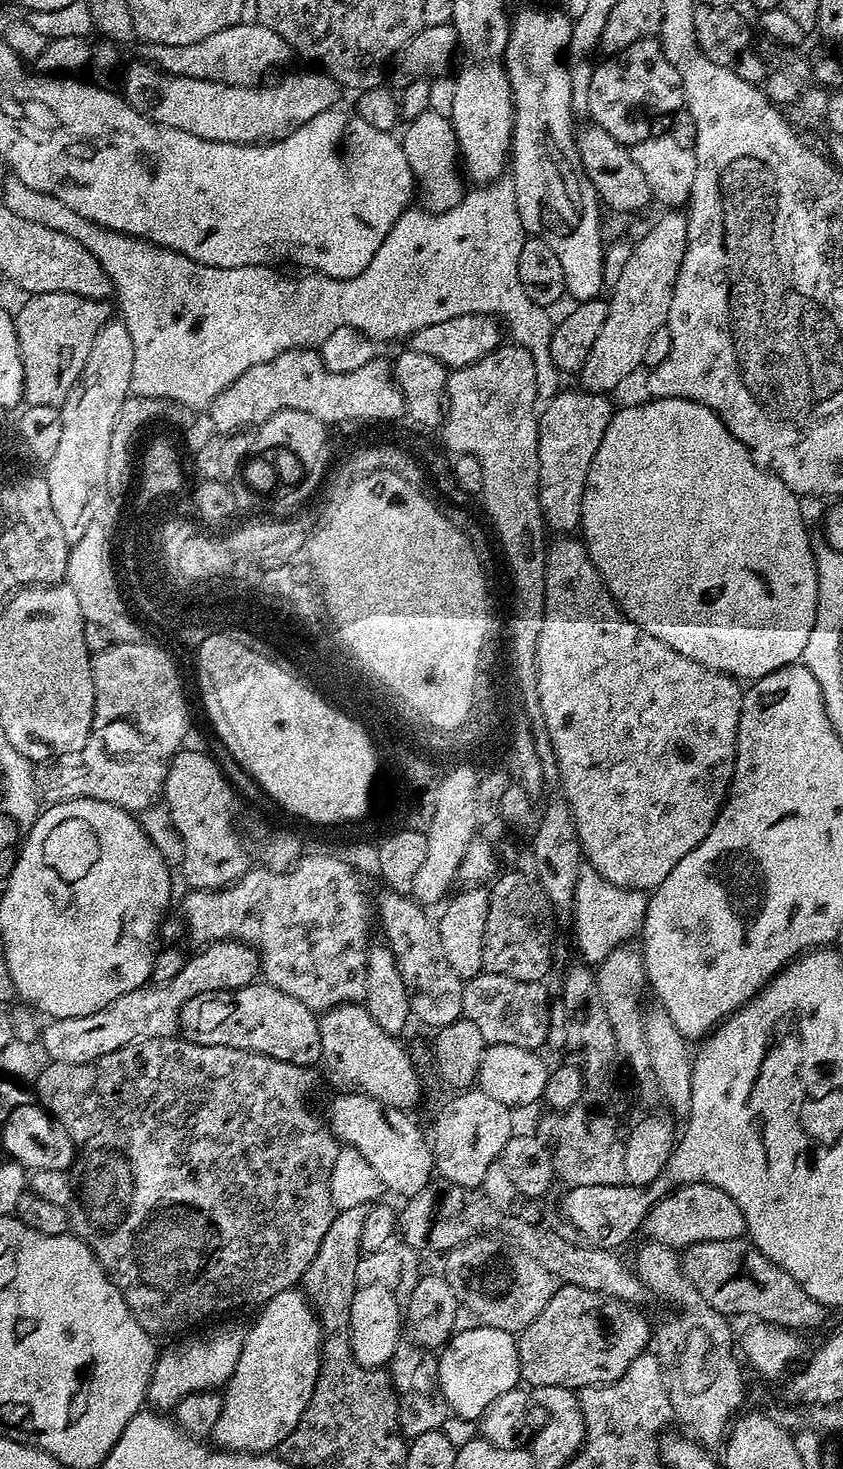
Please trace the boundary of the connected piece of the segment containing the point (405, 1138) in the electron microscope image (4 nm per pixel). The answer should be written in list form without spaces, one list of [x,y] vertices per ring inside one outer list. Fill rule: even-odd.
[[[352,1094],[356,1096],[336,1096],[328,1108],[327,1121],[330,1123],[333,1136],[337,1141],[343,1142],[347,1147],[358,1150],[366,1162],[382,1178],[385,1189],[389,1193],[397,1192],[400,1198],[407,1198],[418,1194],[430,1183],[434,1176],[434,1161],[432,1159],[432,1146],[429,1137],[411,1120],[409,1113],[402,1108],[391,1108],[378,1102],[373,1096]]]

